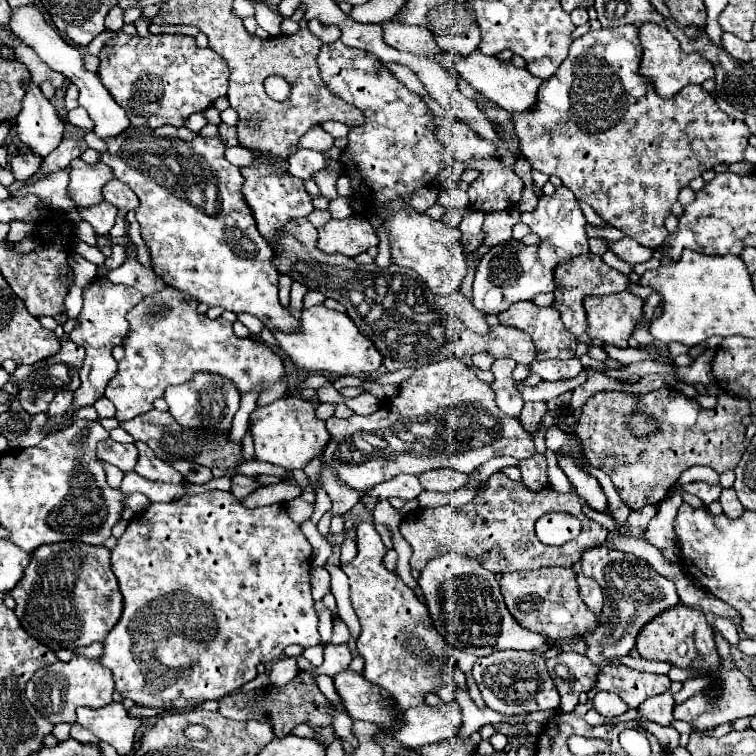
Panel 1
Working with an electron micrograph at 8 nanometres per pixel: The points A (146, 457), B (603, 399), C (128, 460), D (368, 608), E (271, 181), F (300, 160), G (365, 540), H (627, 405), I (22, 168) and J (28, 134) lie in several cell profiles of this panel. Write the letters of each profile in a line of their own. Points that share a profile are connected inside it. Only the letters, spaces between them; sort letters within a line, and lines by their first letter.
A
B H
C
D G
E
F
I
J

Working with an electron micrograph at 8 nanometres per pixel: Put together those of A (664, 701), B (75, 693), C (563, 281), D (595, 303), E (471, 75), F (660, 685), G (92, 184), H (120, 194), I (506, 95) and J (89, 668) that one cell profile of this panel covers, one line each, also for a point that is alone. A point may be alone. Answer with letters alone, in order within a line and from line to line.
A
B J
C
D
E I
F
G
H

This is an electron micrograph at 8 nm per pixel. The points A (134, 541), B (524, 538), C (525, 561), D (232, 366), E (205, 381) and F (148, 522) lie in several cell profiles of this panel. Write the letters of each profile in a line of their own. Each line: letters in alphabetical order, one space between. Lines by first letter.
A F
B C
D
E

